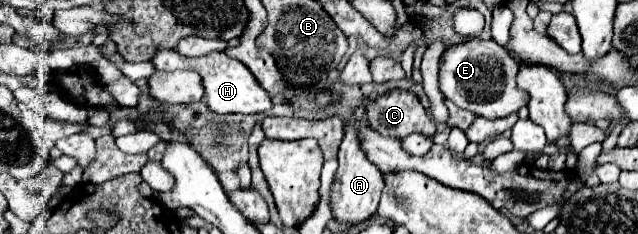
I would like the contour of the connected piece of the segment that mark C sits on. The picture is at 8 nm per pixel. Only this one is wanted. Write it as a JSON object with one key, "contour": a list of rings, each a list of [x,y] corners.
{"contour":[[[391,90],[373,102],[365,102],[369,126],[389,138],[405,138],[421,132],[427,138],[435,134],[435,120],[421,106],[419,98],[407,90]]]}

